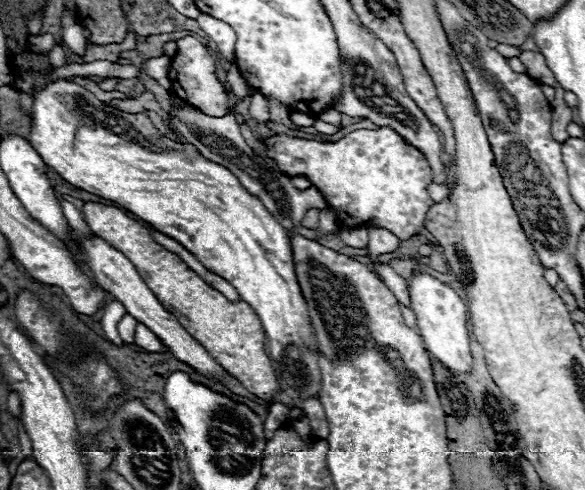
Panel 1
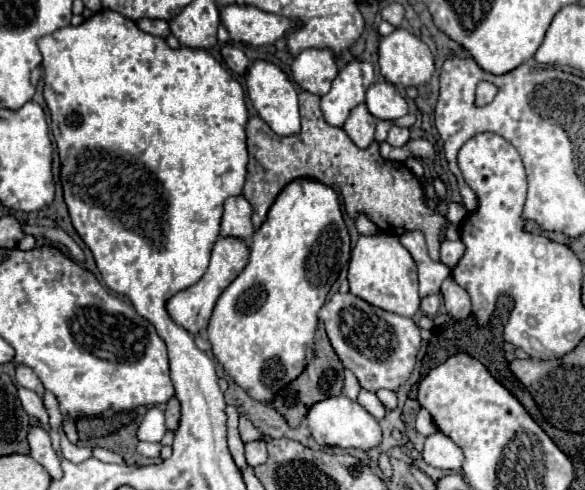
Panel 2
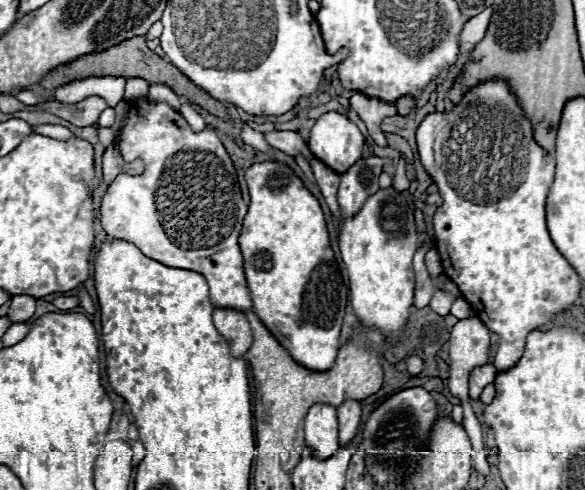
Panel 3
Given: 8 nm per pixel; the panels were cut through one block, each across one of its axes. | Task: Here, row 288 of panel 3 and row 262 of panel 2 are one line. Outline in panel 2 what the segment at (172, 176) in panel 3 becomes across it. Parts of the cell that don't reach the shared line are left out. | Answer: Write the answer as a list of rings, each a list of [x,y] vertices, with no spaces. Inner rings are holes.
[[[218,238],[218,242],[214,244],[212,250],[212,258],[210,258],[210,266],[204,274],[204,278],[200,278],[198,284],[174,294],[168,300],[168,314],[170,318],[186,328],[190,334],[200,334],[206,330],[210,314],[214,310],[214,304],[218,300],[218,296],[224,292],[224,288],[228,288],[228,284],[244,270],[244,266],[248,264],[248,256],[250,256],[250,248],[246,242],[238,240],[238,238]]]

